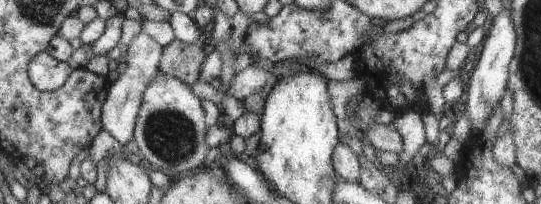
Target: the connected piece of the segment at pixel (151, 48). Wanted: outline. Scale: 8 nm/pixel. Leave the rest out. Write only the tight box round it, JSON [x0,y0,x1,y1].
[101,32,163,147]

